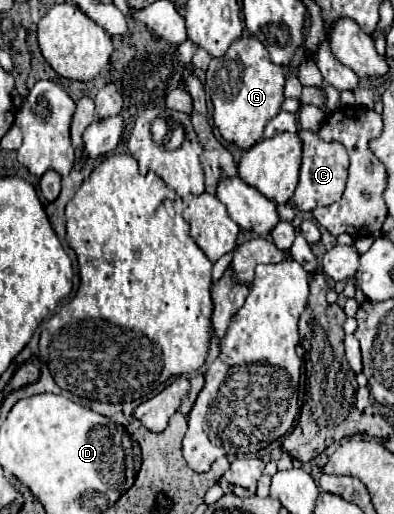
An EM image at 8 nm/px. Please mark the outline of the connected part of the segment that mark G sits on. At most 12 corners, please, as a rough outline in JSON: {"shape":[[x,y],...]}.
{"shape":[[257,37],[211,59],[213,123],[241,151],[285,101]]}

